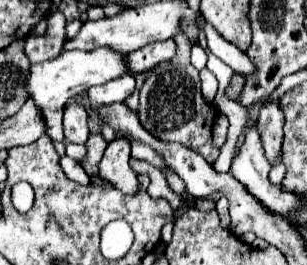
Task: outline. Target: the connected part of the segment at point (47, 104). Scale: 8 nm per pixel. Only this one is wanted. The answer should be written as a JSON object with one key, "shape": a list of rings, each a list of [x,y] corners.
{"shape":[[[99,47],[93,51],[63,51],[59,57],[55,57],[53,61],[45,61],[39,65],[31,65],[31,75],[27,81],[27,91],[29,97],[35,99],[35,103],[41,107],[43,115],[45,115],[45,123],[47,123],[47,135],[53,141],[63,141],[63,107],[69,99],[85,93],[87,89],[95,87],[95,85],[103,85],[107,81],[119,79],[123,75],[129,73],[129,63],[127,63],[127,55],[119,53],[111,47]]]}

